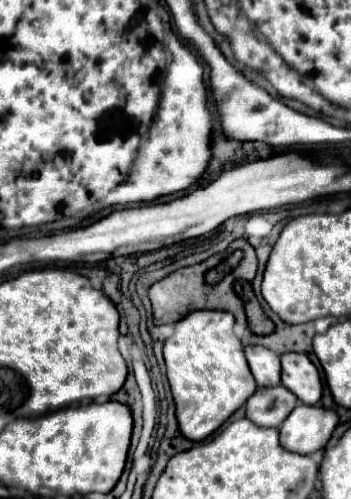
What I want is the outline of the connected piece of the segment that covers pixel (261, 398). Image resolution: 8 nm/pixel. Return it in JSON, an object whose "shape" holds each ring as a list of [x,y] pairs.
{"shape":[[[282,385],[258,387],[246,401],[246,417],[258,427],[280,427],[296,401],[296,395],[290,395]]]}

